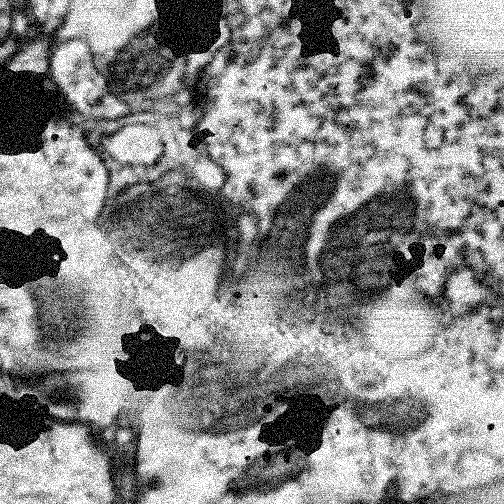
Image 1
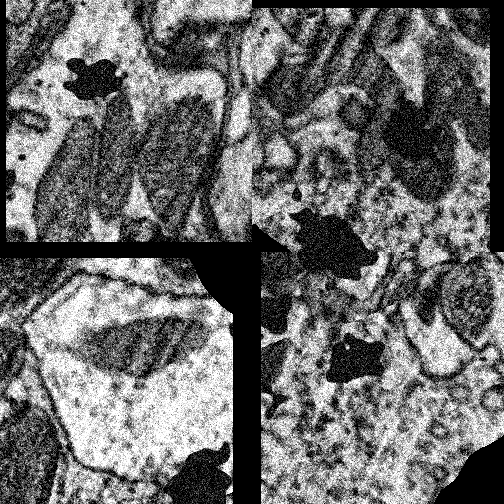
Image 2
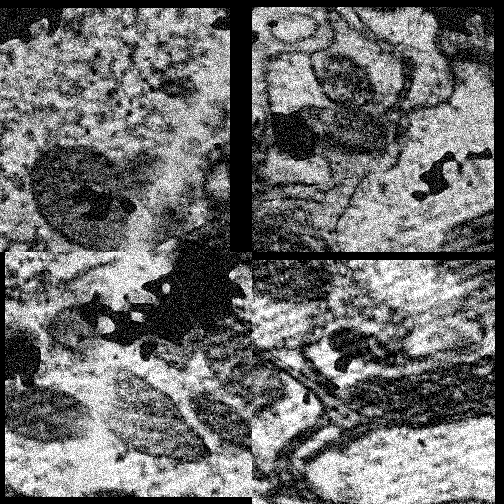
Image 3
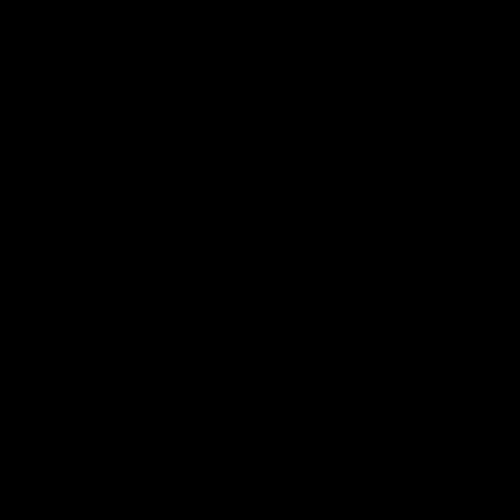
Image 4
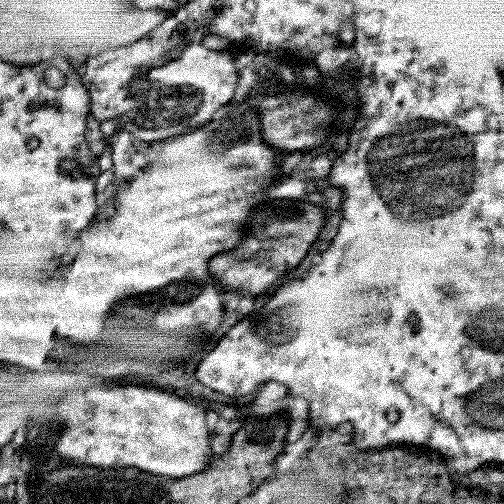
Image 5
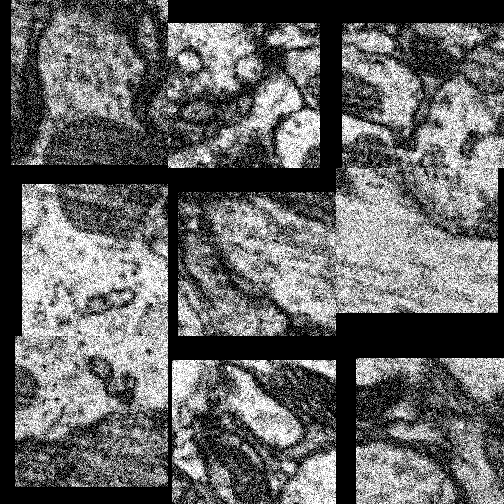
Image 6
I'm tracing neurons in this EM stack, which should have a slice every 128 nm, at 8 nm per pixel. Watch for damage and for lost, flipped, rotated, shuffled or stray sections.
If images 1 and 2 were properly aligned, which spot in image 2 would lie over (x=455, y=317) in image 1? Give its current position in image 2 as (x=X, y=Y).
(x=266, y=125)

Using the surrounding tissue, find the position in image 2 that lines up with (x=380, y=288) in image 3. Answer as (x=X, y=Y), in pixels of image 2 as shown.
(x=61, y=391)

